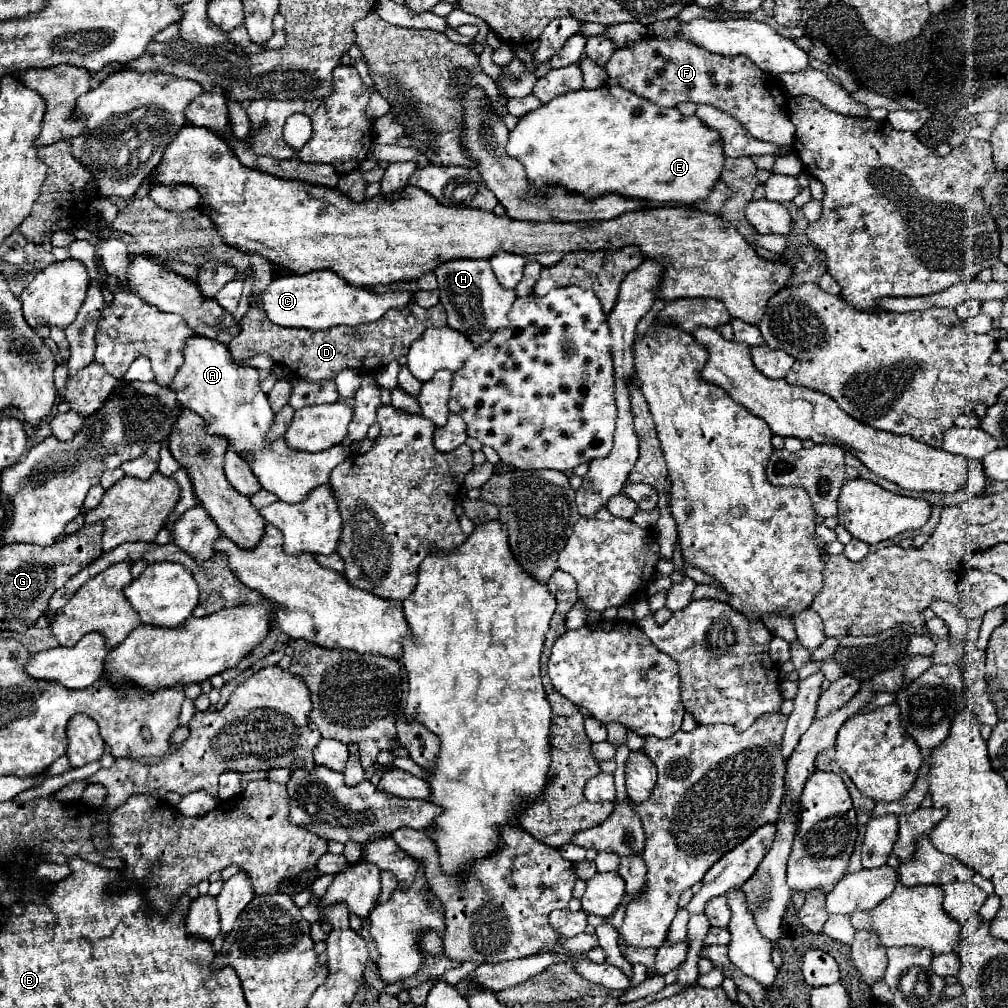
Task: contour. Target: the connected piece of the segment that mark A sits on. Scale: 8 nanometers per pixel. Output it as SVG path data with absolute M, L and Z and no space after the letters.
M188 337L184 345L184 363L168 385L178 399L178 405L192 409L206 423L208 431L222 435L234 449L246 457L260 485L274 493L280 501L296 503L304 499L316 485L328 483L330 471L348 457L344 445L334 445L320 453L303 453L288 447L284 437L270 445L264 445L266 429L272 425L274 411L270 409L266 393L260 389L260 377L256 367L236 365L226 345L208 337Z

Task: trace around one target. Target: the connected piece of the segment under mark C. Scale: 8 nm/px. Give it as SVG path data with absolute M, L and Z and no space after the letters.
M314 271L304 275L284 273L260 293L260 303L274 325L302 329L330 329L336 325L362 325L378 321L390 309L404 309L412 303L410 291L376 293L366 287L354 287L334 271Z

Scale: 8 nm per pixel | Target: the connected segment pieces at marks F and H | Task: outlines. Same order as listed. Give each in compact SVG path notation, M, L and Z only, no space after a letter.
M644 37L632 47L618 49L604 69L624 89L656 105L676 107L682 101L712 105L738 119L740 125L760 141L770 141L782 149L790 149L794 143L794 127L786 111L788 97L780 87L772 87L772 77L744 55L716 55L680 37Z
M450 259L440 263L434 269L434 275L438 277L440 303L448 313L448 327L464 333L474 343L474 347L488 341L492 331L508 325L506 313L516 299L516 291L508 291L496 283L488 259Z

